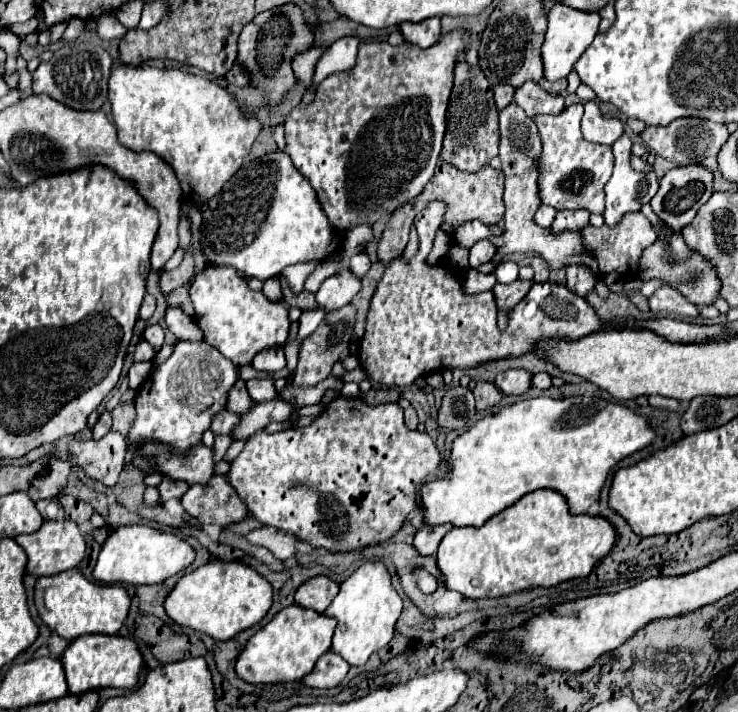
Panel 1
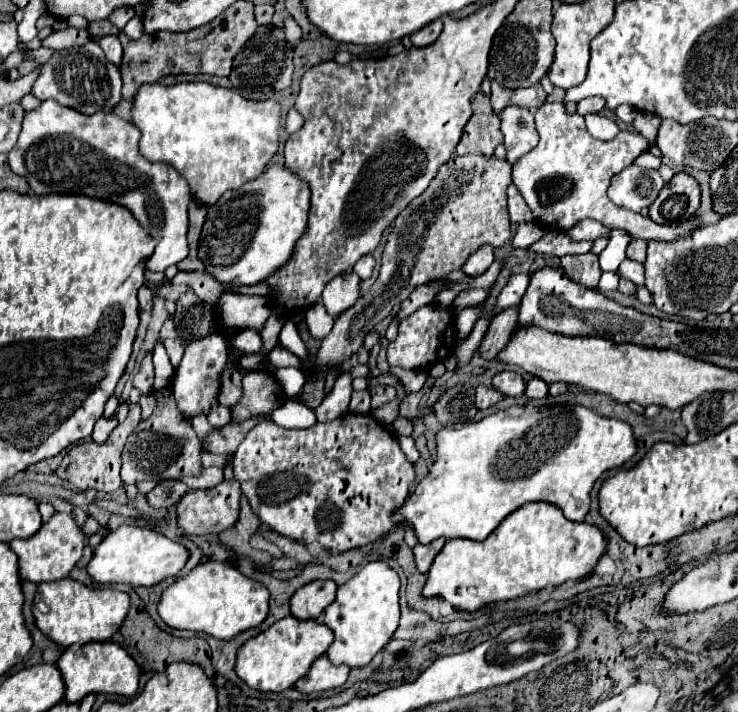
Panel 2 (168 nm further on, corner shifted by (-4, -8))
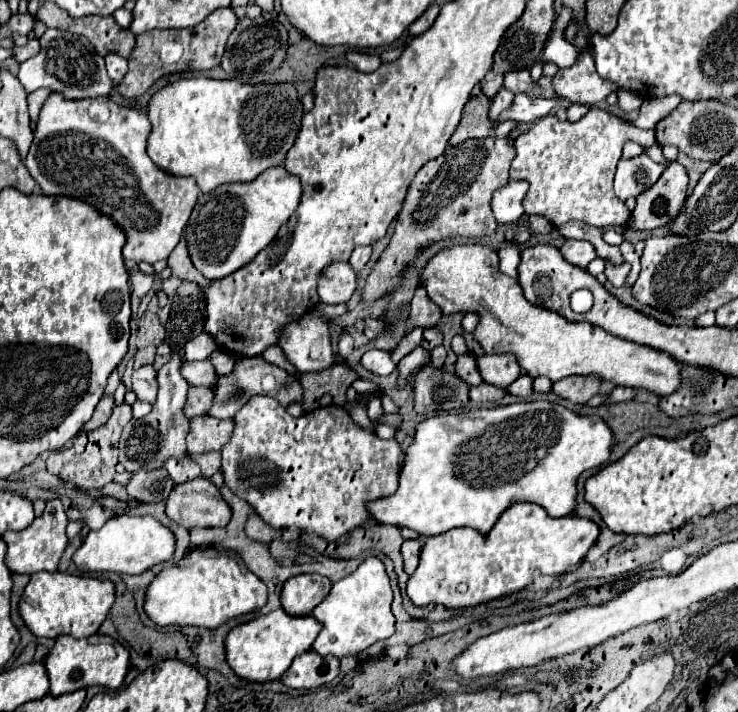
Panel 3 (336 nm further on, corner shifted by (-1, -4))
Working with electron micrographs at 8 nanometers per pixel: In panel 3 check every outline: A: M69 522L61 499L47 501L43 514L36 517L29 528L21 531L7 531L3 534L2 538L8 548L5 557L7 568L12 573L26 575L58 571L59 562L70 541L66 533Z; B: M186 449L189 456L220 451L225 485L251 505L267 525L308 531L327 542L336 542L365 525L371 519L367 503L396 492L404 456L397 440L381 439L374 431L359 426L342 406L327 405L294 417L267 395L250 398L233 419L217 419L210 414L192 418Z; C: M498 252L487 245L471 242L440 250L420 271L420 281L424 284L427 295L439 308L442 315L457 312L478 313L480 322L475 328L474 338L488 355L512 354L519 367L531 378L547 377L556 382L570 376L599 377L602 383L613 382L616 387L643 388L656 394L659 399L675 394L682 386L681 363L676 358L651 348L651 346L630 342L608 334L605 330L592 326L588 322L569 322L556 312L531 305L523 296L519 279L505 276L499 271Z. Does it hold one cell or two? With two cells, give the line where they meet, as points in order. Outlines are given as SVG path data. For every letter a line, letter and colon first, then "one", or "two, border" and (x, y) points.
A: one
B: two, border (233, 419), (234, 429), (228, 442), (220, 451)
C: one

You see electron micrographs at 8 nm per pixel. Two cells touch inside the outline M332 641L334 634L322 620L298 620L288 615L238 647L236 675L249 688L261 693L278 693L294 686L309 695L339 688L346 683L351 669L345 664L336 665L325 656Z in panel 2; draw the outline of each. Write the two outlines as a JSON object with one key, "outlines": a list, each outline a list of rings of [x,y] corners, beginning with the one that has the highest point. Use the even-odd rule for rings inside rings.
{"outlines":[[[[288,615],[277,620],[264,632],[245,640],[238,647],[235,662],[236,675],[249,687],[259,692],[282,692],[292,688],[303,677],[312,663],[325,655],[334,641],[334,634],[322,620],[298,620]]],[[[323,655],[312,663],[308,673],[297,680],[294,687],[305,695],[336,689],[346,683],[350,670],[349,666],[336,665]]]]}

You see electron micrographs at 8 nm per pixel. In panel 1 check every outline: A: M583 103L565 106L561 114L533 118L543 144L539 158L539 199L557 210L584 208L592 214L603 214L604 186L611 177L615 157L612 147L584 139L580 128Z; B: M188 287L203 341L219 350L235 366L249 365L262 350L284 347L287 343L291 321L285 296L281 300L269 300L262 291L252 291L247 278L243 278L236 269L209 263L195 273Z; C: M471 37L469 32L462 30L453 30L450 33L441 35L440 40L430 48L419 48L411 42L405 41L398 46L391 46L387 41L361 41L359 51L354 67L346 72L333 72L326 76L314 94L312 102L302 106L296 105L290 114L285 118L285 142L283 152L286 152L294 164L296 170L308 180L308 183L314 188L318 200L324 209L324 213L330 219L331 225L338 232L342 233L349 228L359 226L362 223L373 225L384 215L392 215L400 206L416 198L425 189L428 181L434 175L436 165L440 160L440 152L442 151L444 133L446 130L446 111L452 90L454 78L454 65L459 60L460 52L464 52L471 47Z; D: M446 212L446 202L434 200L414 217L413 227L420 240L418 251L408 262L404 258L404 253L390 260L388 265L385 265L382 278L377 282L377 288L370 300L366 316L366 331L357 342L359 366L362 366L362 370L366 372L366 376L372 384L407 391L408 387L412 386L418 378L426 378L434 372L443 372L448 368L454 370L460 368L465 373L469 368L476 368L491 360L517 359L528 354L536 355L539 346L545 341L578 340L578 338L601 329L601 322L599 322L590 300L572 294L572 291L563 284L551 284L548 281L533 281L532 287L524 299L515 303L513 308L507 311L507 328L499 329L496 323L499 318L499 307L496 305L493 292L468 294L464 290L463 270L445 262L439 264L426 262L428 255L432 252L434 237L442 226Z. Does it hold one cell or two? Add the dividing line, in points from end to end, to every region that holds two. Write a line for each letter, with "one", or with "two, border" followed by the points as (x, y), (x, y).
A: one
B: one
C: one
D: one

